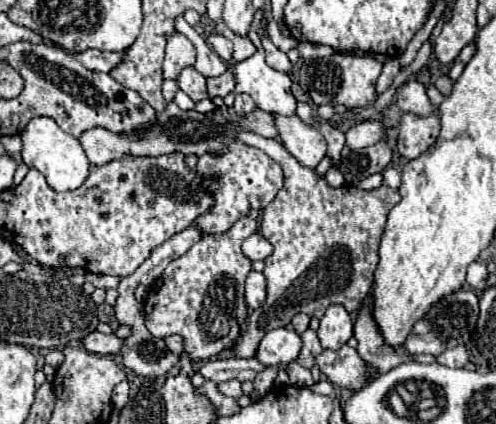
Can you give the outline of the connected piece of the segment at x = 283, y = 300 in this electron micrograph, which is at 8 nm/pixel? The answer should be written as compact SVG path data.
M219 111L213 113L213 121L219 125L221 123L233 125L243 143L265 151L273 161L277 161L283 167L283 173L285 173L285 187L277 193L277 197L261 213L261 235L273 245L273 253L265 259L265 271L263 271L263 275L267 279L267 301L259 309L249 311L243 331L237 335L237 339L231 345L235 359L253 359L265 333L271 329L277 329L277 327L287 327L291 317L297 313L307 313L311 317L321 319L325 313L323 307L327 309L329 305L341 303L351 313L353 307L359 309L363 305L367 295L371 295L371 291L373 291L373 283L375 283L373 275L375 275L375 269L379 263L377 249L379 249L381 233L385 229L387 213L401 201L401 195L397 189L383 187L383 185L373 191L361 191L351 185L345 185L341 189L331 189L331 187L327 187L325 179L317 177L317 173L313 169L301 167L283 149L283 145L279 141L265 139L257 133L245 131L239 123L227 121Z

